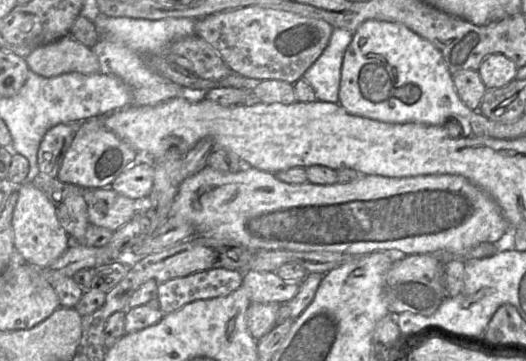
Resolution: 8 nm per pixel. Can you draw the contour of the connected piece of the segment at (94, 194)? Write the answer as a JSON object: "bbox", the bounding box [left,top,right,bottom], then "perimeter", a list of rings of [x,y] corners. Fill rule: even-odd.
{"bbox":[84,187,145,232],"perimeter":[[[111,187],[88,190],[84,197],[90,225],[104,227],[112,232],[127,224],[139,209],[145,208],[145,200],[133,200]]]}

